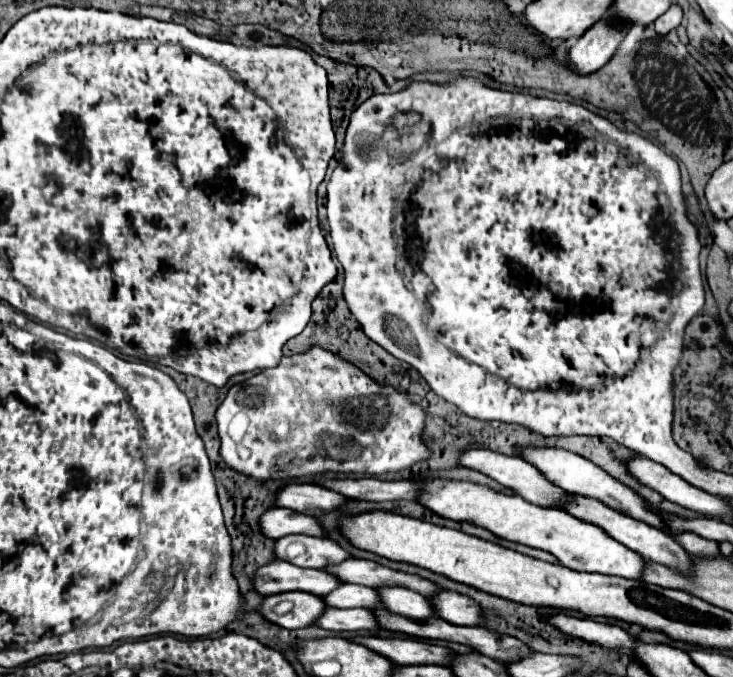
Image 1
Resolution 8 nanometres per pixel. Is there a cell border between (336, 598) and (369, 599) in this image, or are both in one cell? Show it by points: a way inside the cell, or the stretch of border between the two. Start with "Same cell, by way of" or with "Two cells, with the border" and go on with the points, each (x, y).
Same cell, by way of (352, 595)

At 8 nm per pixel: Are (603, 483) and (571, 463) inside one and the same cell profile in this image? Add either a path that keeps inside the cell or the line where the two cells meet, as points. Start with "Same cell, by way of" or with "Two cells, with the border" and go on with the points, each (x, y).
Same cell, by way of (587, 475)

